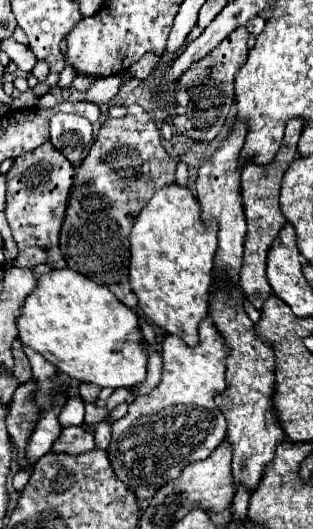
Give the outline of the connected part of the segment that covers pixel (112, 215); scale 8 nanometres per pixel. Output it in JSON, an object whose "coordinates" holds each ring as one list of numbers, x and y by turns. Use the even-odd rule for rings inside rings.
{"coordinates":[[129,105,127,113,119,119,109,117,87,157,77,167,65,223,61,227,61,255,69,269,105,285,129,307,137,305,127,277,129,233,153,193,175,183,175,167,175,159,171,159,161,145,161,131,155,119,139,105]]}

